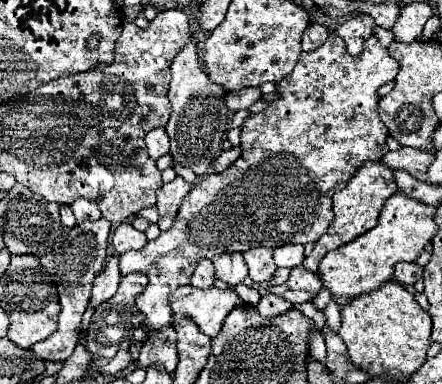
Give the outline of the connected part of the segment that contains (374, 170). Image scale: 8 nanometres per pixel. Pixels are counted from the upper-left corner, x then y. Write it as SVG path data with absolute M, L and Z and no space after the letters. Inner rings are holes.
M365 162L365 166L361 166L357 170L355 178L351 178L351 182L341 192L333 194L335 218L333 218L327 234L321 236L315 242L313 252L302 261L303 267L309 271L317 272L319 260L327 252L337 250L339 246L343 246L343 244L355 240L357 236L365 234L367 230L371 230L377 224L377 218L379 218L379 212L381 212L385 200L395 192L397 192L397 186L395 186L395 180L393 180L393 170L383 166L381 162ZM313 262L317 262L317 264L313 264Z

